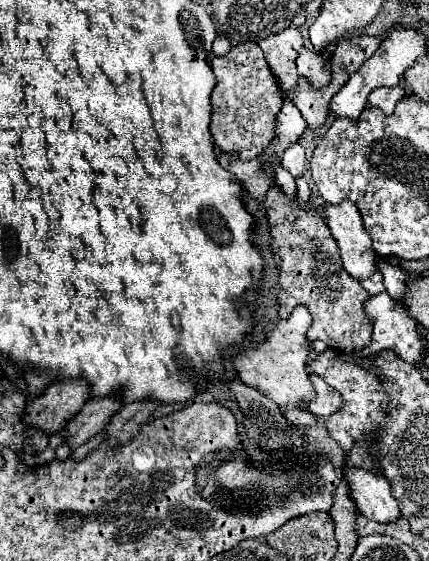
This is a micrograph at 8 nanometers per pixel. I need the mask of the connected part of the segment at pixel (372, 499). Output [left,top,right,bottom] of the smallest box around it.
[349,469,401,523]

